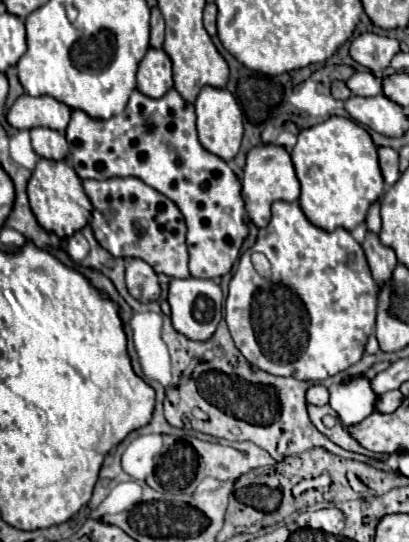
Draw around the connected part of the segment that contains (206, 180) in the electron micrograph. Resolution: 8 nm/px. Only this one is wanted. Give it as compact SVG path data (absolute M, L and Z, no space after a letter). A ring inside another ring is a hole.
M174 88L168 90L158 100L148 98L142 92L134 90L124 112L118 116L112 116L110 120L94 120L84 112L74 110L72 120L66 128L66 140L70 144L74 170L82 180L84 178L108 180L114 176L120 176L120 178L136 176L148 186L152 186L154 190L158 190L160 194L164 194L166 198L170 198L180 208L188 226L186 244L190 254L190 274L194 278L220 278L226 272L230 272L234 260L240 256L240 246L248 236L246 210L240 196L240 182L224 160L220 160L218 156L210 154L200 146L198 134L196 134L194 106L186 102Z

